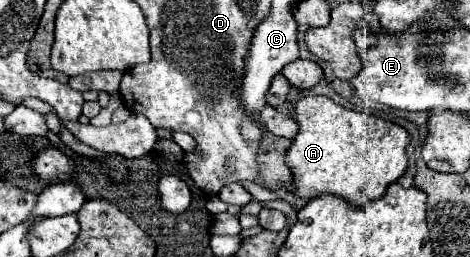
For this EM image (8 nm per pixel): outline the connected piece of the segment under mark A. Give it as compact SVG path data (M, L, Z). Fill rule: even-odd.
M311 95L295 105L299 135L287 151L287 165L293 171L293 185L299 197L313 199L321 193L333 193L357 205L379 199L387 185L397 181L409 167L407 147L411 133L371 113L351 111L329 97Z

